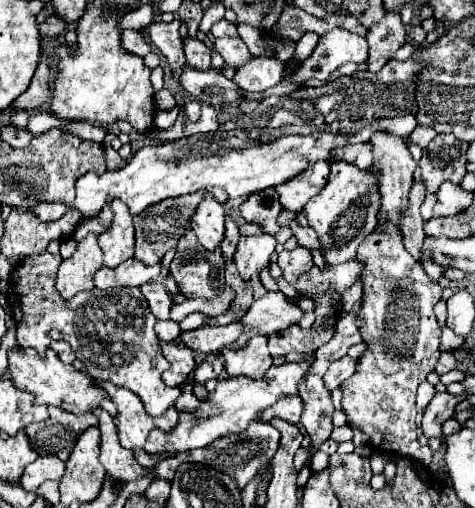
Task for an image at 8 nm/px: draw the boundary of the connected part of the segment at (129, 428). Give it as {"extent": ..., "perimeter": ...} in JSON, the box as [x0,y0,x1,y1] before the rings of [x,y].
{"extent":[94,380,178,448],"perimeter":[[[94,380],[94,382],[96,382],[96,386],[106,390],[108,398],[118,408],[118,414],[114,420],[116,420],[116,430],[118,430],[118,438],[120,438],[122,446],[144,448],[146,436],[152,428],[170,430],[172,426],[176,426],[176,422],[178,422],[176,406],[170,406],[166,410],[166,414],[162,414],[162,416],[150,416],[134,392],[124,390],[120,386],[110,386],[108,382],[98,382],[98,380]]]}

